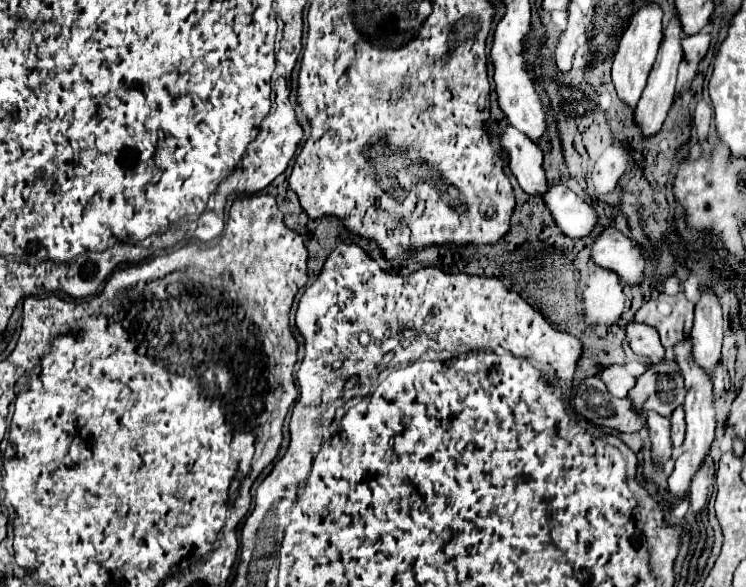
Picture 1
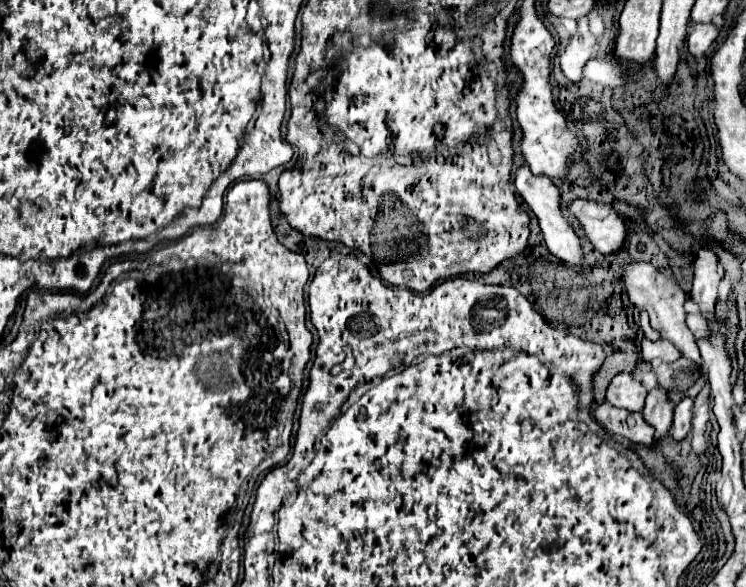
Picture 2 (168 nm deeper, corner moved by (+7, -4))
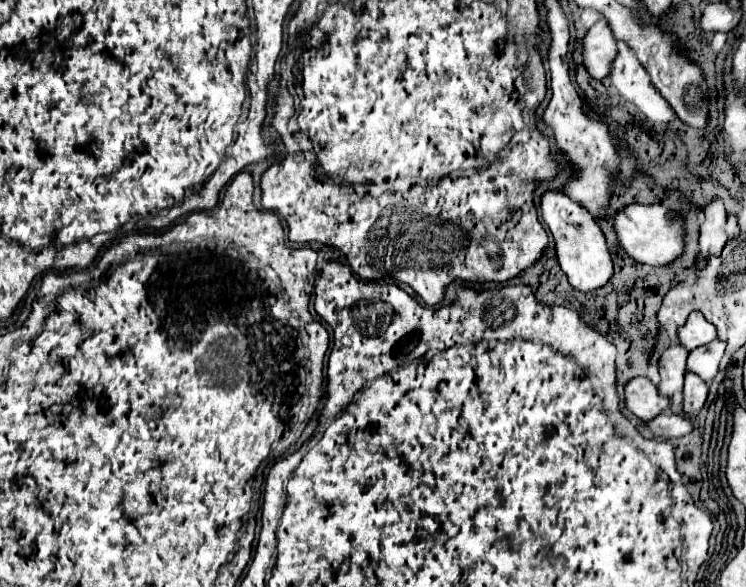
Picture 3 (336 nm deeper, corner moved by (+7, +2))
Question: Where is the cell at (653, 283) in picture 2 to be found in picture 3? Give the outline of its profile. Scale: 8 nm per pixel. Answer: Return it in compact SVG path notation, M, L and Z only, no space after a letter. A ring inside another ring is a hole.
M720 200L704 208L704 224L700 226L700 254L718 256L726 244L726 212Z

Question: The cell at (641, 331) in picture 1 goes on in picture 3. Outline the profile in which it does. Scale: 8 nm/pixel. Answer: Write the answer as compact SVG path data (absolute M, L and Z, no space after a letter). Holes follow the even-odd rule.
M692 312L686 324L676 330L676 338L682 348L692 350L712 342L716 338L716 328L712 328L712 324L708 324L704 316L700 316L700 312Z

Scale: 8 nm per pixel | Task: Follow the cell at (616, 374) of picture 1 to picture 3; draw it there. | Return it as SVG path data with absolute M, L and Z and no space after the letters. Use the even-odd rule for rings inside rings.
M638 376L626 382L624 404L636 418L648 420L652 416L658 416L670 404L670 400L660 396L656 392L656 386L648 378Z

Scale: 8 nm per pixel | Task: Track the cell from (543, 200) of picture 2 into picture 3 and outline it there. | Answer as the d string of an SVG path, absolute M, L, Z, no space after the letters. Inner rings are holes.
M548 190L542 194L540 210L544 222L548 224L554 236L556 258L560 262L560 268L568 276L570 284L580 292L592 292L604 286L612 276L612 258L604 234L596 220L592 220L592 216L588 214L588 210L558 190Z

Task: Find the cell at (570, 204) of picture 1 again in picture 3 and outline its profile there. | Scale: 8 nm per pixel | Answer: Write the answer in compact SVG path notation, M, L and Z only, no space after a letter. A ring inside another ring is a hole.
M628 204L622 210L618 210L612 220L620 248L636 262L644 262L650 266L664 266L674 262L684 250L684 240L682 240L684 228L680 220L674 216L672 210L660 204L652 204L652 206Z

